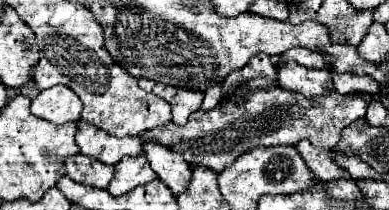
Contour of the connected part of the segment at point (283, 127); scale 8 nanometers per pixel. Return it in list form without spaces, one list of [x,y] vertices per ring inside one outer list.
[[[276,85],[270,89],[248,91],[244,103],[240,105],[230,97],[224,97],[210,111],[194,111],[184,127],[168,123],[142,133],[142,137],[152,137],[162,145],[168,145],[190,165],[204,165],[220,173],[244,151],[256,147],[294,145],[300,139],[308,139],[314,147],[330,151],[336,147],[342,129],[348,123],[362,119],[366,115],[366,109],[368,103],[364,95],[342,95],[338,91],[328,91],[326,95],[306,99],[300,93],[286,91],[284,87]]]

